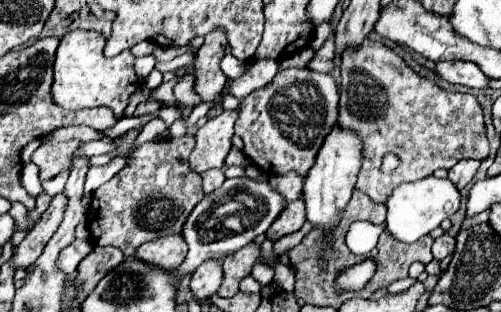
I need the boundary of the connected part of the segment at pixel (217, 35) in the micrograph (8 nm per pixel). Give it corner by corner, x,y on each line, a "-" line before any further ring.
213,29
205,35
205,43
197,51
197,63
195,63
195,91
203,101
213,101
221,93
227,77
221,71
221,59
225,57
227,47
227,31

